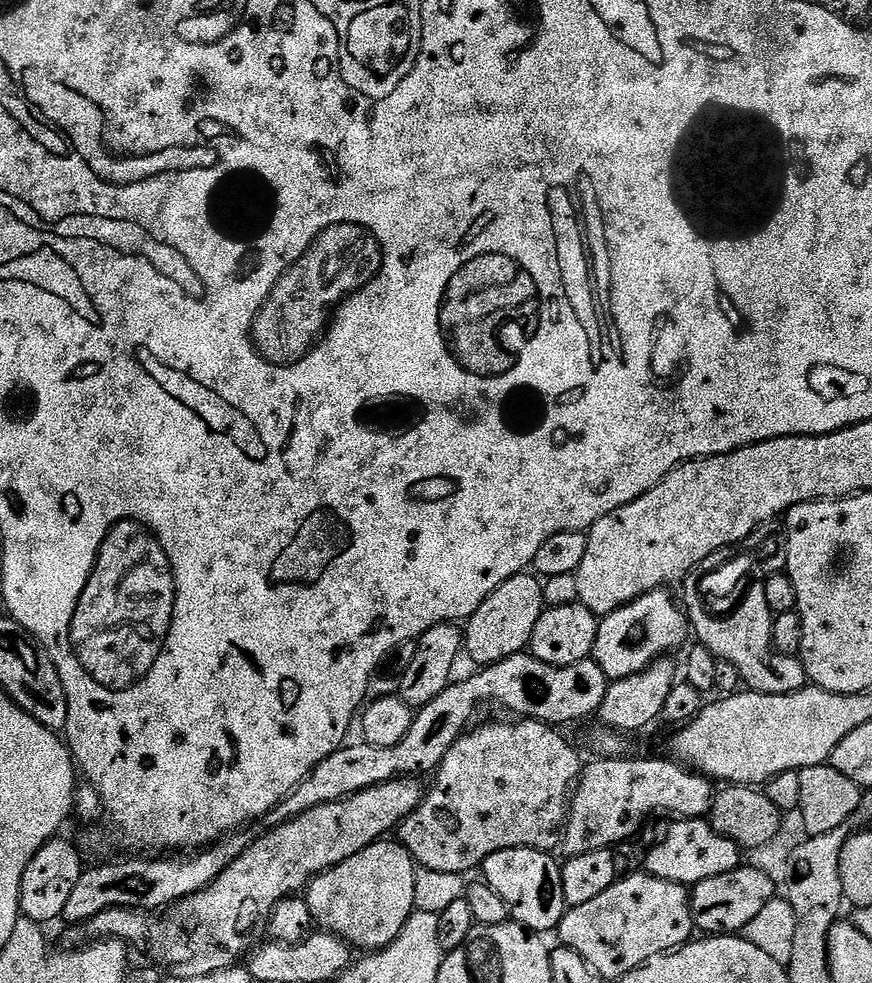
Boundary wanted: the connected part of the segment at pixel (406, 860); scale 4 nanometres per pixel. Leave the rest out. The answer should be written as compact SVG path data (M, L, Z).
M385 838L366 846L354 858L346 858L346 862L316 876L306 889L313 921L353 949L365 948L368 954L390 946L416 907L414 878L418 865L403 844L390 841Z

